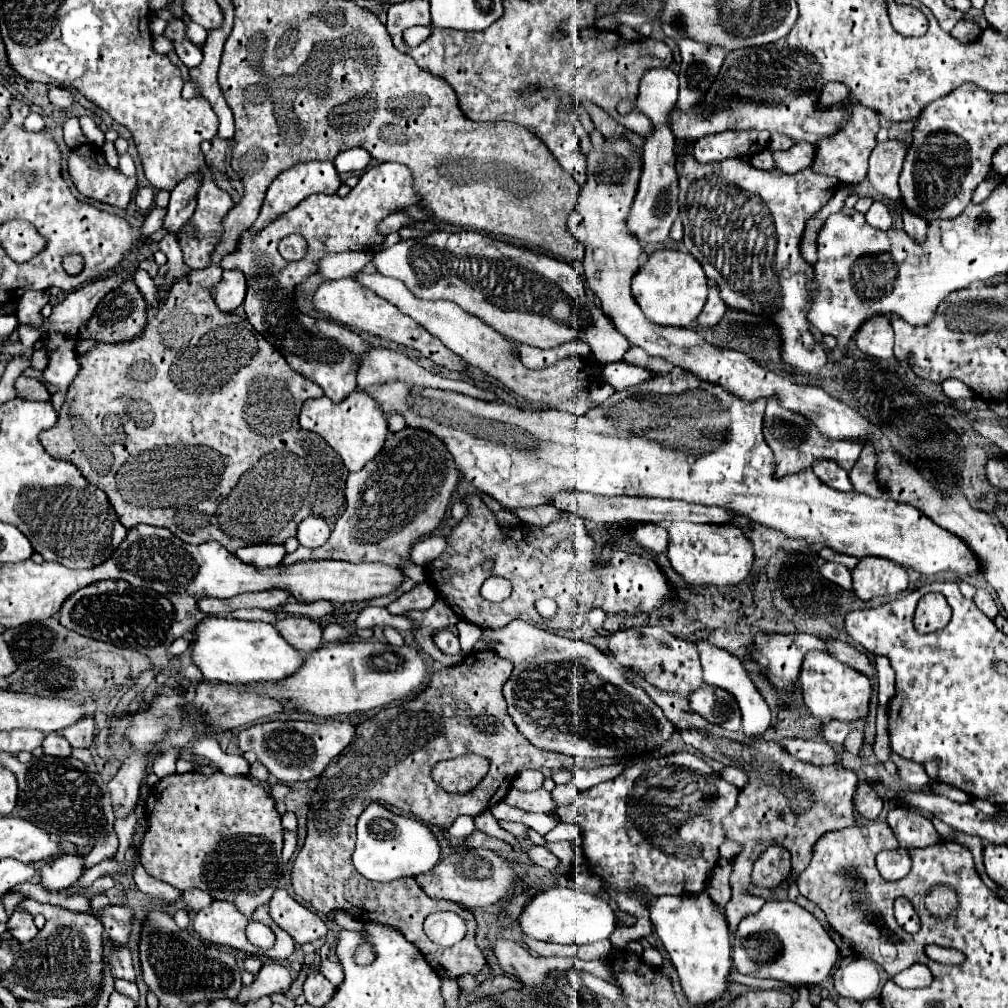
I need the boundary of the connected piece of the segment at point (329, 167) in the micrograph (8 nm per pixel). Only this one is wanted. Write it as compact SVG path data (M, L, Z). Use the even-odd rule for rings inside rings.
M297 162L293 164L289 170L281 172L269 186L267 194L265 194L265 200L263 200L263 206L261 206L261 214L257 216L257 220L253 222L253 226L249 228L251 234L257 234L259 230L263 230L273 218L277 218L279 214L291 210L293 206L297 206L301 200L305 200L307 196L311 194L335 194L341 186L341 180L339 180L339 174L333 166L333 162Z

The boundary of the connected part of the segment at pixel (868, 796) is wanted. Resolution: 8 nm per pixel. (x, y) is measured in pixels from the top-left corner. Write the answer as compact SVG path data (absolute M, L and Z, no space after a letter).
M859 786L857 788L857 796L855 798L855 806L857 806L857 812L867 818L867 820L875 820L883 808L883 802L881 798L877 796L877 792L871 788L871 786Z

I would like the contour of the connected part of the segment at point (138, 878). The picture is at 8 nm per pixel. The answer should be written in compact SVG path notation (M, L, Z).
M135 864L135 868L133 868L133 880L135 880L135 884L137 884L137 888L139 888L141 892L145 892L145 894L149 894L149 896L153 896L153 898L165 900L165 902L169 902L169 904L175 904L175 902L179 900L179 896L181 896L181 892L177 892L173 886L169 886L169 884L165 884L165 882L161 882L161 880L151 878L151 876L143 870L141 864Z

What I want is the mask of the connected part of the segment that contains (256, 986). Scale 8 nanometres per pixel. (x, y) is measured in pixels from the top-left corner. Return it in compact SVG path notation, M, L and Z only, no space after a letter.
M269 962L265 964L259 974L255 976L255 982L249 988L243 988L239 994L241 1002L259 998L259 996L271 996L271 994L287 994L293 984L293 978L285 964L281 962Z

